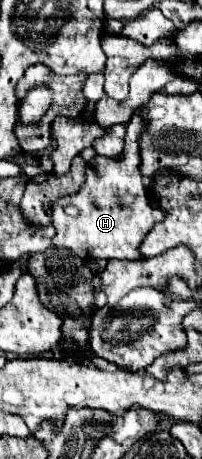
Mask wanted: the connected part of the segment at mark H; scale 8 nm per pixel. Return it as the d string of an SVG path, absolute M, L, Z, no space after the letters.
M138 110L132 114L132 120L126 124L128 132L124 138L124 152L118 160L110 160L104 156L94 156L86 170L86 184L80 190L80 206L74 198L62 198L52 206L52 224L56 228L56 236L52 240L54 246L62 246L72 250L78 258L128 258L138 260L140 242L144 236L166 218L162 208L150 204L148 194L144 190L144 182L140 176L140 148L138 136L144 130L144 120Z

